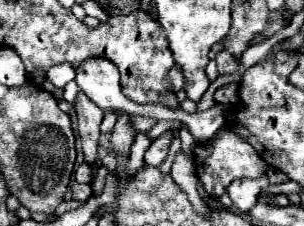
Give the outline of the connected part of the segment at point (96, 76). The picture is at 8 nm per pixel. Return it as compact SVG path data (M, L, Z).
M94 57L94 59L88 59L88 61L82 61L76 69L76 83L80 87L80 91L84 91L98 107L102 107L104 111L128 111L128 113L134 113L134 115L141 115L146 117L158 118L158 123L146 131L146 134L154 141L160 135L165 133L170 127L167 127L173 123L173 121L178 119L186 119L182 117L184 110L180 109L169 109L160 104L146 104L140 105L134 101L128 99L124 93L122 93L122 85L120 85L120 71L118 67L110 61L110 59L104 59L104 57Z

